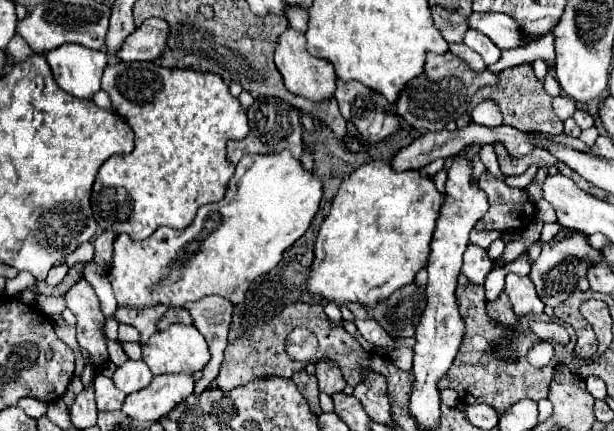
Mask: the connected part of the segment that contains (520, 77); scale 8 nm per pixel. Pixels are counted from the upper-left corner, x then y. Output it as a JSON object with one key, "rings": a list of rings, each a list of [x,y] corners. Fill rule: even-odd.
{"rings":[[[520,64],[516,68],[502,70],[500,86],[482,88],[480,92],[476,92],[476,96],[472,98],[472,104],[468,106],[468,114],[472,114],[472,110],[478,104],[482,104],[484,100],[494,100],[504,114],[504,124],[514,126],[518,130],[540,130],[540,132],[548,132],[548,134],[562,134],[562,130],[564,130],[564,124],[552,112],[552,98],[546,94],[542,84],[536,80],[530,64]]]}

